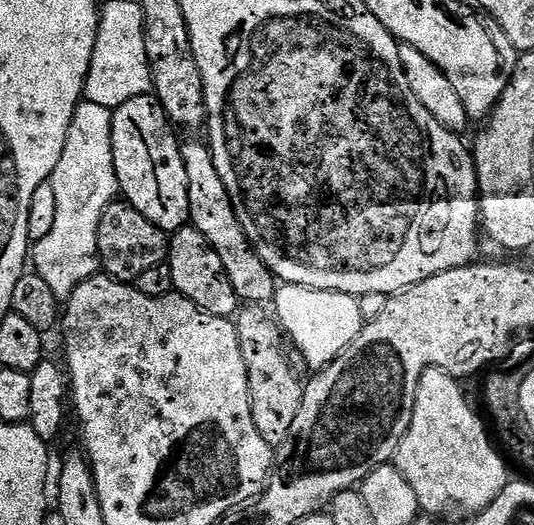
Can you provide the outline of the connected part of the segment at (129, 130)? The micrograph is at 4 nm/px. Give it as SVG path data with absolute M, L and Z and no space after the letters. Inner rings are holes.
M156 96L131 99L131 103L123 103L113 110L113 162L120 196L129 204L134 205L155 227L170 235L178 229L184 229L190 224L189 219L189 188L187 187L187 167L183 163L181 154L182 142L177 141L178 134L171 124L165 108L158 103Z

